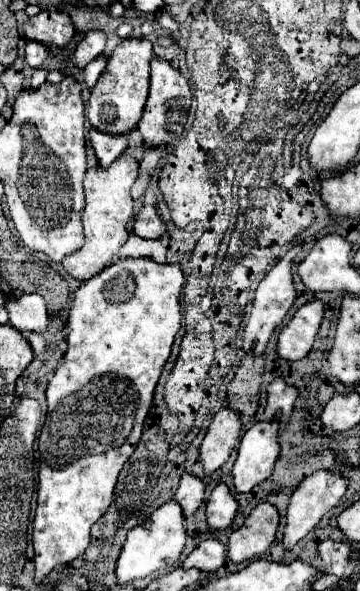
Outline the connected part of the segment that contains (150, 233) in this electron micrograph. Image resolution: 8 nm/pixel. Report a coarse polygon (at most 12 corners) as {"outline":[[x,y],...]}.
{"outline":[[143,207],[133,223],[133,233],[159,239],[165,223],[155,207]]}

